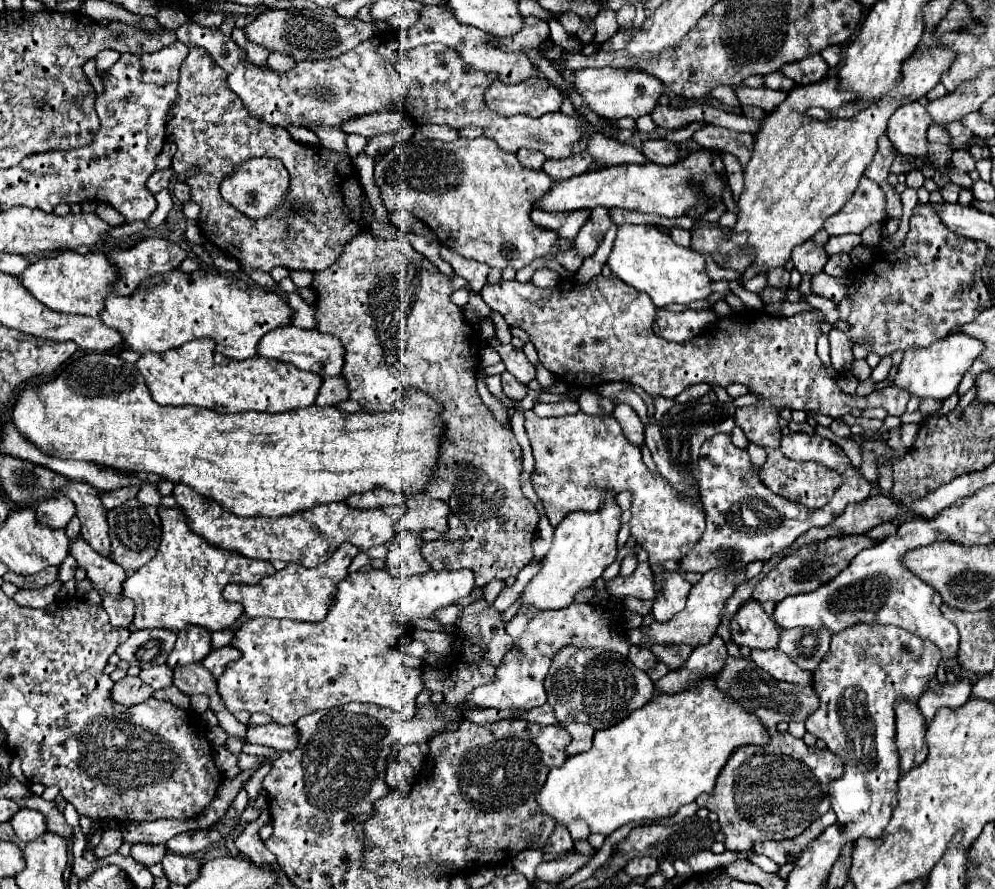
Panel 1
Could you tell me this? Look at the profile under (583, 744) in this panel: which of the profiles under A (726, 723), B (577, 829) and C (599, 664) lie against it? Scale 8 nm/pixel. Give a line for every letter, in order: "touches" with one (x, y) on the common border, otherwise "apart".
A: touches (585, 750)
B: apart
C: touches (583, 723)

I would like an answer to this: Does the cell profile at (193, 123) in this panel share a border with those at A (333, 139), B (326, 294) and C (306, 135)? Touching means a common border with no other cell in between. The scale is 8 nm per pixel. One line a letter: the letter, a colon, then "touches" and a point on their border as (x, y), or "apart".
A: touches (334, 152)
B: touches (340, 253)
C: touches (300, 142)

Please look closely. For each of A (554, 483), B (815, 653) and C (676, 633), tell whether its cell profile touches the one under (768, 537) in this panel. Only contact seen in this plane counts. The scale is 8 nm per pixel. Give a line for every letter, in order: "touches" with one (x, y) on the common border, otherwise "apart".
A: touches (703, 530)
B: apart
C: touches (727, 567)

